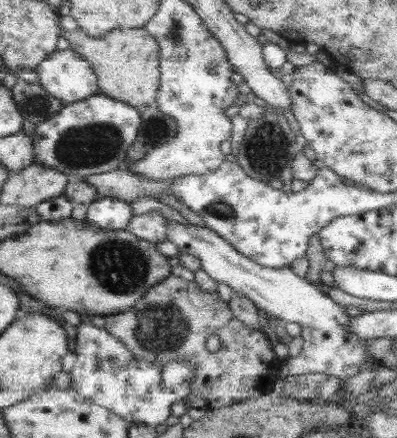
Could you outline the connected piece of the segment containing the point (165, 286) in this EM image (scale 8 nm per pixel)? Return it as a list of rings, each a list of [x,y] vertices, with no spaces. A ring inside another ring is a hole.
[[[171,275],[151,287],[150,292],[147,292],[133,308],[105,317],[104,328],[122,340],[134,353],[135,358],[152,363],[186,360],[186,363],[194,368],[191,394],[184,400],[186,406],[205,410],[218,409],[237,401],[277,392],[279,376],[283,372],[281,360],[273,353],[261,328],[248,330],[242,321],[234,316],[230,304],[223,300],[223,296],[219,296],[219,292],[203,292],[193,281],[185,281],[179,276]],[[207,336],[219,338],[220,347],[217,351],[207,351]]]

